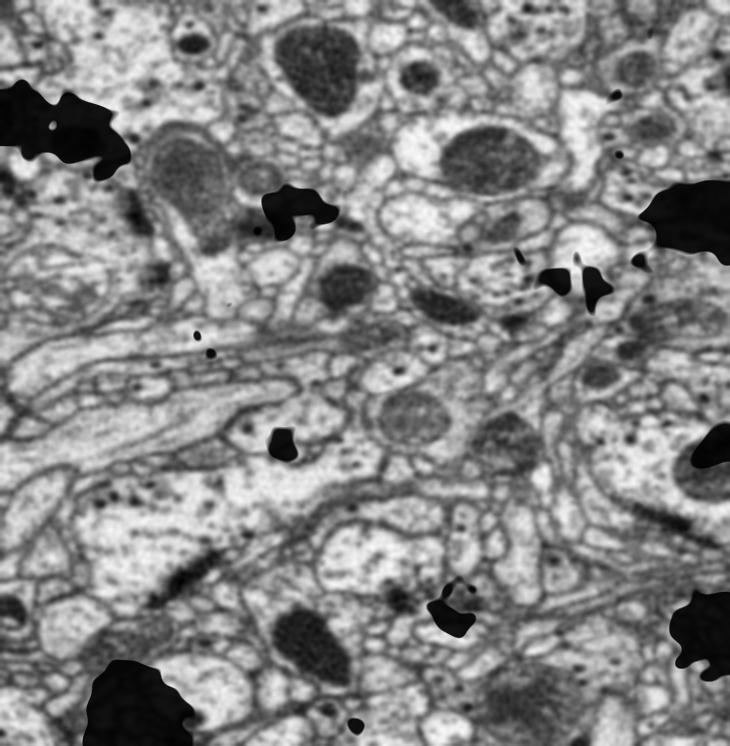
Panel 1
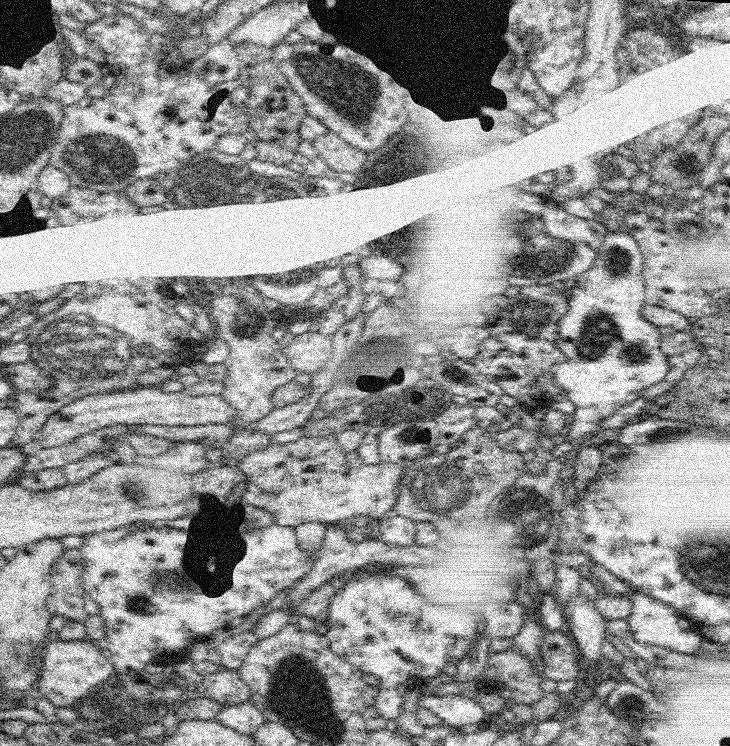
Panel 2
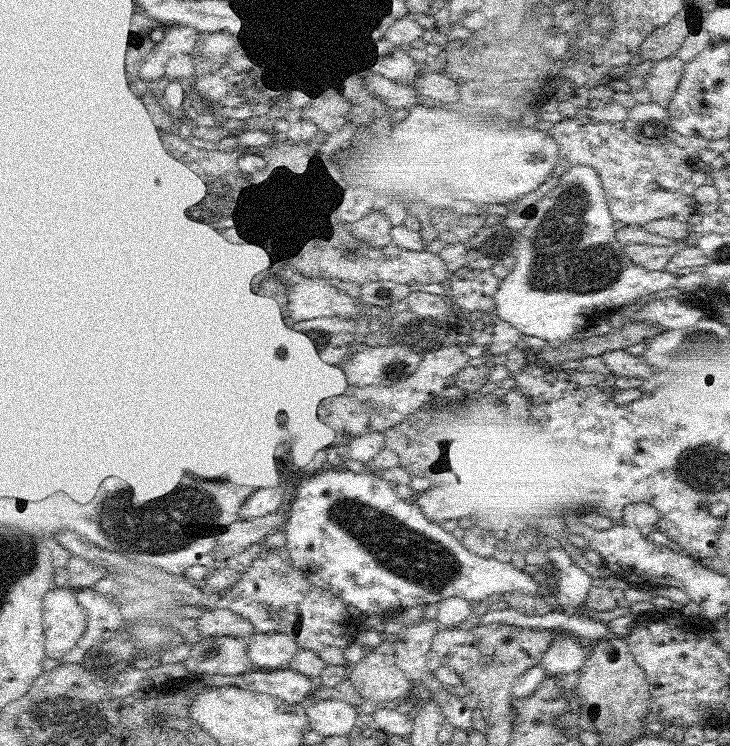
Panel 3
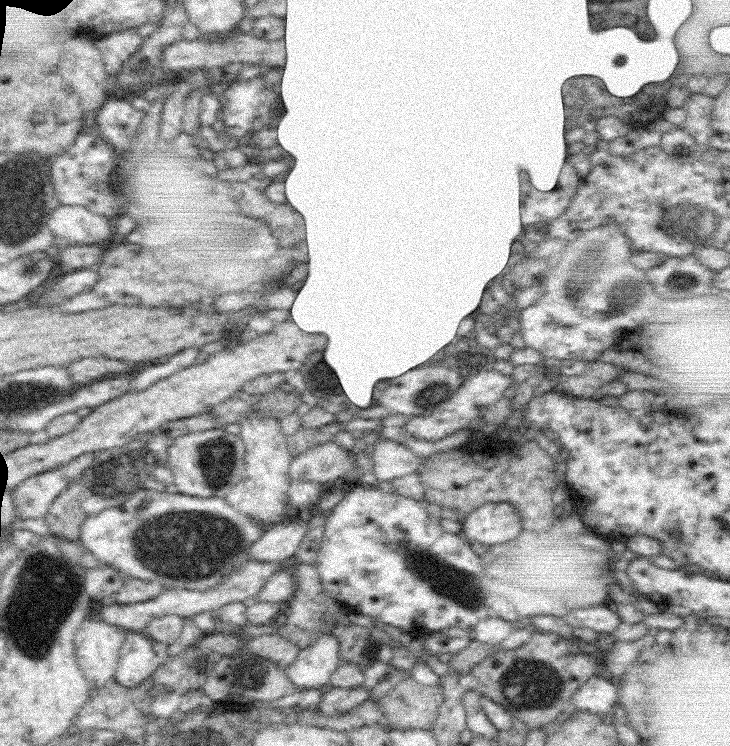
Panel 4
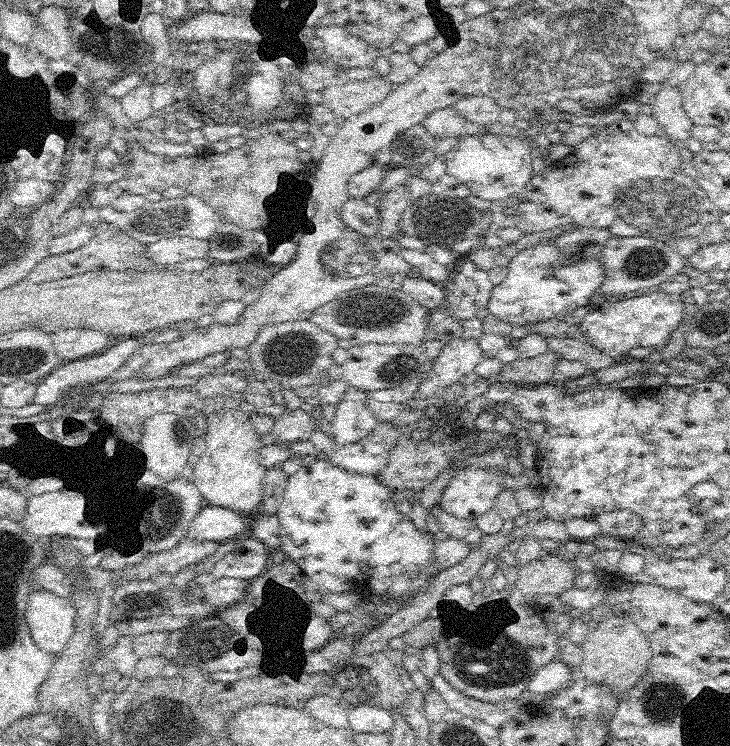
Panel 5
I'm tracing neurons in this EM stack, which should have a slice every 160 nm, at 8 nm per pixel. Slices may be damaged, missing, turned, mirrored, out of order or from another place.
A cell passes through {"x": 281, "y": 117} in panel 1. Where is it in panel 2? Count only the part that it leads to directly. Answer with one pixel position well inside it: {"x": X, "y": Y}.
{"x": 338, "y": 155}

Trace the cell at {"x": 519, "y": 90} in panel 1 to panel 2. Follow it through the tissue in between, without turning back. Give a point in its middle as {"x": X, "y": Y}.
{"x": 598, "y": 78}

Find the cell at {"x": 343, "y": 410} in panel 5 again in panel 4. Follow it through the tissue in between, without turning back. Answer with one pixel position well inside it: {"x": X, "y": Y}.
{"x": 391, "y": 459}

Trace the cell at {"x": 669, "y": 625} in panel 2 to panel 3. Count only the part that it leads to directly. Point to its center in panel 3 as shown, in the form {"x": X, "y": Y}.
{"x": 624, "y": 549}

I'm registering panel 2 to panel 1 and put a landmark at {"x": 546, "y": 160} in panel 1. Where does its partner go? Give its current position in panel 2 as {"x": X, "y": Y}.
{"x": 584, "y": 249}

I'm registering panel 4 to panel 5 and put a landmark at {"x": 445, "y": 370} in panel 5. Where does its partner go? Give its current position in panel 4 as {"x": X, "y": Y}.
{"x": 480, "y": 395}

